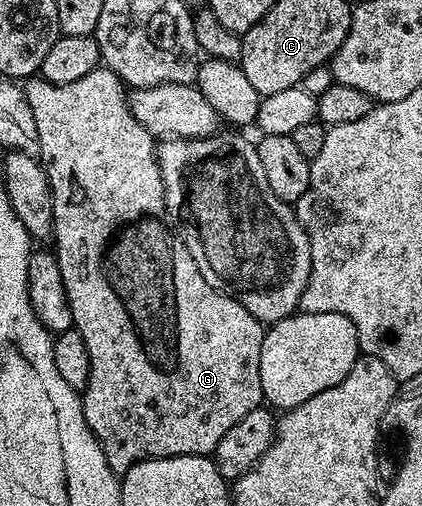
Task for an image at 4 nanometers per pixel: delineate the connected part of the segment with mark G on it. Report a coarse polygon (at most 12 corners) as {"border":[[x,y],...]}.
{"border":[[122,79],[22,84],[85,421],[210,456],[265,334],[169,226]]}

